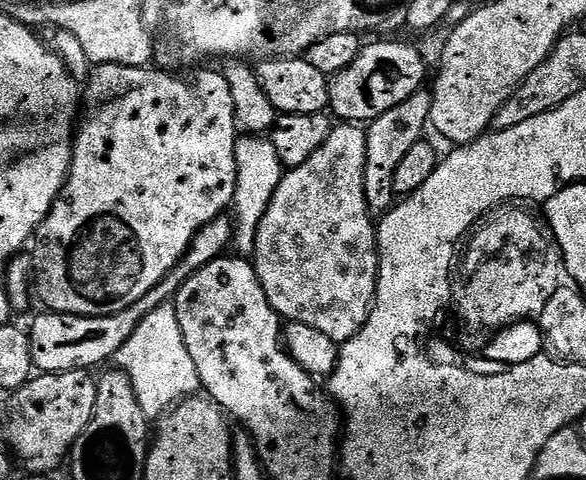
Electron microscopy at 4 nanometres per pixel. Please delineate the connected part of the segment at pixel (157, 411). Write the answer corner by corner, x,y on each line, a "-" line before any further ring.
169,302
151,310
151,314
147,314
147,318
135,326
135,334
131,334
131,338
127,338
127,342
123,342
117,351
115,364
131,378
139,406
143,406
143,414
151,422
160,421
170,408
202,391
199,370
187,350
187,342
183,342
177,309

